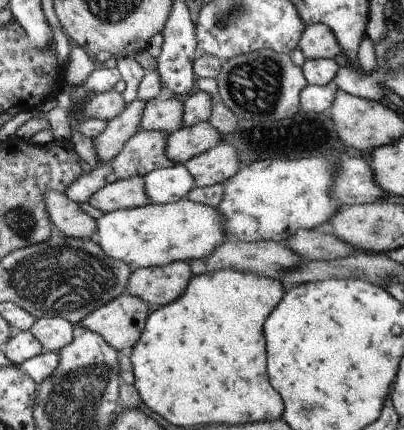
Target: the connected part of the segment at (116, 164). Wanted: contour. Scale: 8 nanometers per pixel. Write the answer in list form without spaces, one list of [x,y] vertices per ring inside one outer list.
[[[142,130],[134,134],[122,152],[113,157],[112,170],[119,179],[143,177],[158,169],[176,166],[166,156],[169,135],[160,130]]]

